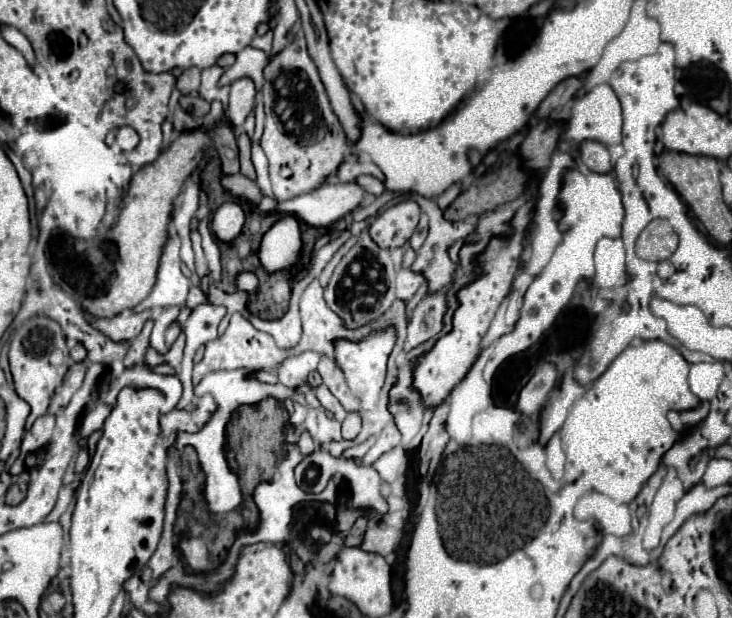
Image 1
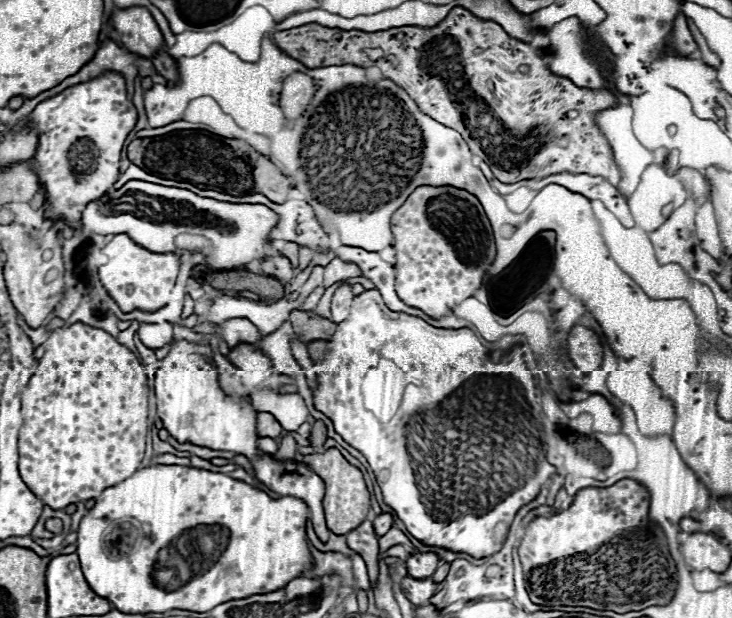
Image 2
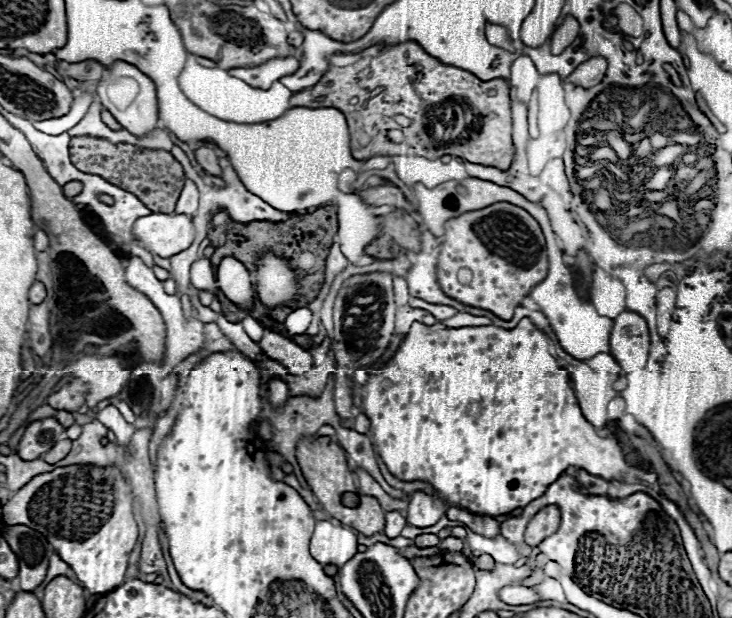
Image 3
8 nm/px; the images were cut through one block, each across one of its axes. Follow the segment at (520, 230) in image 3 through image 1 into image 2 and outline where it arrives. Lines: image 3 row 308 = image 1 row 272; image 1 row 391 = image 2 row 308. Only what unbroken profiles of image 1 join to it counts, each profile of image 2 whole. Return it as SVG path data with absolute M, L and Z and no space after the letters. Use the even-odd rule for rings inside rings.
M420 186L392 216L394 248L396 248L396 292L408 306L414 306L438 320L450 316L452 308L470 298L496 258L492 226L478 198L454 186Z

